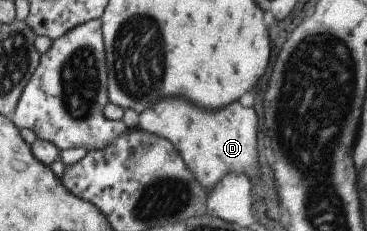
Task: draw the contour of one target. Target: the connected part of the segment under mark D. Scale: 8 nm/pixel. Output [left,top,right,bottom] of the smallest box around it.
[137,99,258,194]

